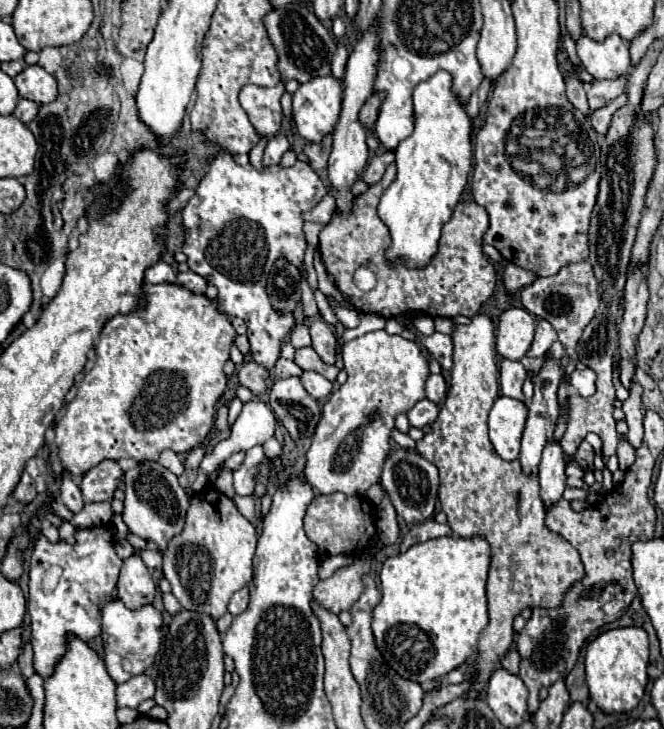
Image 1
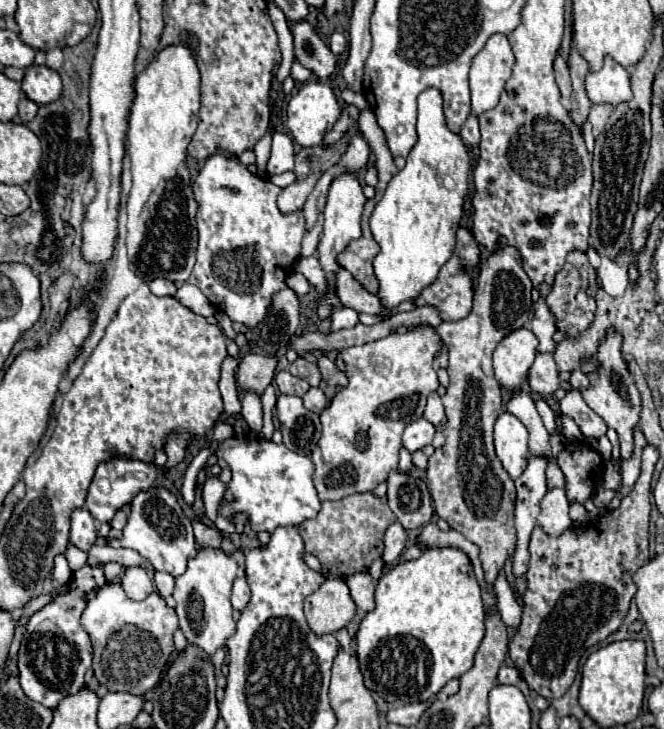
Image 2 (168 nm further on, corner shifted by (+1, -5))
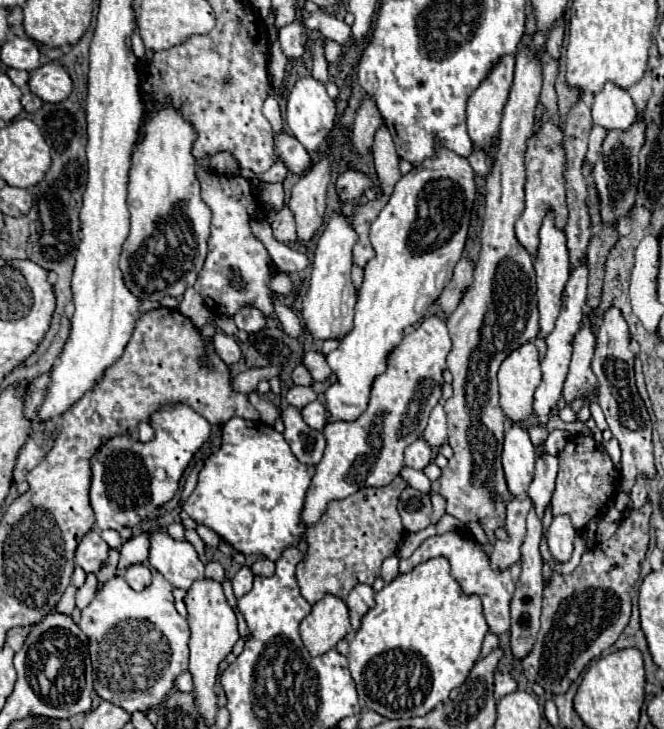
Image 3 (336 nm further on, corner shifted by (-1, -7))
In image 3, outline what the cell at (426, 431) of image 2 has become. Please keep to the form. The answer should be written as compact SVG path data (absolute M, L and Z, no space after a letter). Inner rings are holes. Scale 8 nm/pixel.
M424 438L412 442L404 452L404 464L416 470L422 470L432 460L432 448L426 444Z

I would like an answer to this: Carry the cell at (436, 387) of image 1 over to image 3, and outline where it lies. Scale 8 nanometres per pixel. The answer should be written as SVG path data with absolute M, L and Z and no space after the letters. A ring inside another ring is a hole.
M438 404L432 414L430 414L430 420L428 420L428 426L424 430L424 440L432 446L432 448L438 448L446 442L446 414L444 414L444 408L442 404Z

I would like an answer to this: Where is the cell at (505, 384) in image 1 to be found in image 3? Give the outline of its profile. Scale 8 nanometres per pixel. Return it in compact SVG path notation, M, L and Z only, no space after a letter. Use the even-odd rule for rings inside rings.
M544 442L536 444L534 450L536 450L536 466L534 466L534 480L530 484L528 496L534 500L534 506L538 508L538 516L542 518L544 508L548 506L552 492L554 492L558 458L544 450Z

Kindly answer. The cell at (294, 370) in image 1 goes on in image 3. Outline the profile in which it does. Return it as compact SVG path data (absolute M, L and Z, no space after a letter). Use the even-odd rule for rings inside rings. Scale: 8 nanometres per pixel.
M292 386L286 394L286 400L296 408L304 408L308 402L316 400L316 392L312 390L312 386Z

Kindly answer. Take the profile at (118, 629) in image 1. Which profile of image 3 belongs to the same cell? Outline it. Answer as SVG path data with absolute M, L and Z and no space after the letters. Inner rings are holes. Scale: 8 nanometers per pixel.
M154 572L150 588L142 592L134 592L120 576L108 580L82 610L80 630L90 640L98 696L128 712L158 706L172 690L176 676L188 668L190 628L174 608L172 584L160 572Z

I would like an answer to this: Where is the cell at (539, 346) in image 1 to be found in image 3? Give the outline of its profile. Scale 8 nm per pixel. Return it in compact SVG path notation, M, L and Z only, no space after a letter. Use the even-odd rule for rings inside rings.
M552 212L544 218L544 224L540 228L540 248L538 256L534 258L534 270L536 270L536 284L538 284L538 310L540 310L540 334L538 338L546 338L554 330L554 322L560 312L560 300L562 290L566 286L566 280L570 278L568 272L568 248L566 248L566 236L560 232L552 222Z

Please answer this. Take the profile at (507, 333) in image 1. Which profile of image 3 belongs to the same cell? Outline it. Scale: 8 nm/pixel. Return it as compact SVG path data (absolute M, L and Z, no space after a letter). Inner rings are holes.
M534 342L522 344L500 364L500 408L512 422L522 422L532 414L534 390L540 384L540 376L542 372Z

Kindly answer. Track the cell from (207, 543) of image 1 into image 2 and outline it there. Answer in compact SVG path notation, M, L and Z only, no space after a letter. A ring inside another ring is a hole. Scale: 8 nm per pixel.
M202 548L188 560L186 572L176 578L174 598L178 602L176 614L180 618L180 628L188 642L198 646L208 658L212 658L218 648L226 648L226 640L232 636L232 630L236 630L230 606L230 588L238 576L244 576L244 554L240 550L226 556L222 550Z

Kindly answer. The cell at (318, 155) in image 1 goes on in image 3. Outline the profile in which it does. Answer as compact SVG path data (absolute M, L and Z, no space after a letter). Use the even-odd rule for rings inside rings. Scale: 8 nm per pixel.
M284 204L282 210L276 212L276 218L272 222L272 230L274 230L274 236L280 242L284 242L284 244L294 242L294 238L296 238L296 220L294 220L294 214L288 208L288 204Z

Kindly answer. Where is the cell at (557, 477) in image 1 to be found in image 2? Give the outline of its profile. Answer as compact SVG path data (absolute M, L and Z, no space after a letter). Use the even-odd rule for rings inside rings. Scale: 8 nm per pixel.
M554 488L544 496L538 524L548 536L560 536L560 534L564 534L564 530L572 528L572 518L568 514L568 506L570 504L566 500L564 488Z

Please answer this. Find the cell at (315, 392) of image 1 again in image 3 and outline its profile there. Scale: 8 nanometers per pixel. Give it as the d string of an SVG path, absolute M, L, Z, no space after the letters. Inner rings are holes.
M314 400L306 408L302 408L302 416L304 416L306 424L314 430L322 430L322 426L326 424L326 408L318 400Z

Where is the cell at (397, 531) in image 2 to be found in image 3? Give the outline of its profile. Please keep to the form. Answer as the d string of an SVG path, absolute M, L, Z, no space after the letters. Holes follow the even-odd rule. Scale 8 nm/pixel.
M396 554L384 560L384 564L382 564L382 578L384 578L384 582L390 582L390 580L394 580L398 576L398 562L400 562L400 558Z

